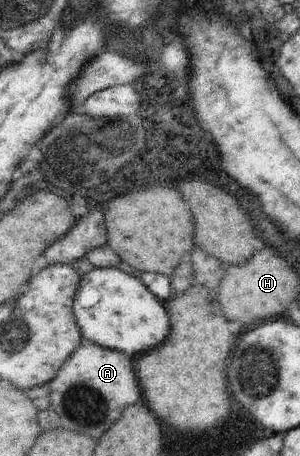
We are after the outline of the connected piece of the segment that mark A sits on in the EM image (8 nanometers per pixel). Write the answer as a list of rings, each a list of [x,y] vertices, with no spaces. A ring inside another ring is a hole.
[[[89,341],[82,343],[76,356],[64,364],[64,372],[60,372],[50,386],[52,407],[60,412],[62,424],[78,432],[88,432],[97,439],[119,423],[128,404],[136,404],[142,398],[141,384],[130,356]]]

